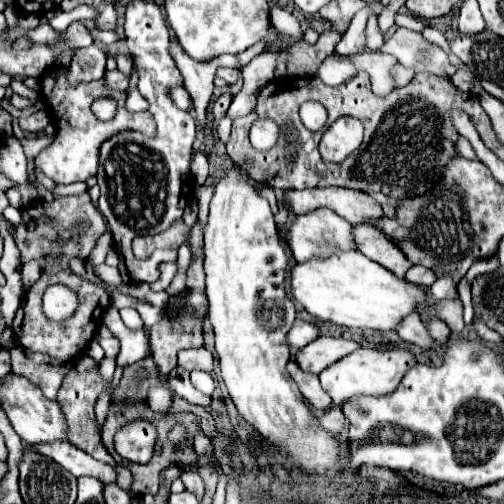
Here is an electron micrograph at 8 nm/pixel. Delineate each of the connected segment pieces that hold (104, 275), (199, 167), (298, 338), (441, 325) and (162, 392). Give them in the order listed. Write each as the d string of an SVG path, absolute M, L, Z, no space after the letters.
M99 266L94 267L94 273L100 279L104 279L106 283L114 283L114 285L118 285L118 283L122 283L122 277L120 277L120 271L118 269L114 269L109 266L104 266L102 269L99 269Z
M195 151L195 156L190 166L190 173L197 185L206 183L209 176L209 161L208 157L201 151Z
M296 319L294 327L288 333L288 343L290 343L290 347L302 349L302 347L306 347L310 341L314 341L318 337L320 337L320 327L318 325L302 321L302 319Z
M430 317L430 323L428 323L428 331L430 335L440 341L440 343L446 343L450 339L450 329L444 321L440 321L438 317Z
M154 387L150 389L148 393L148 403L154 411L168 411L170 405L172 405L172 399L170 399L170 391L168 389L162 389L162 387Z

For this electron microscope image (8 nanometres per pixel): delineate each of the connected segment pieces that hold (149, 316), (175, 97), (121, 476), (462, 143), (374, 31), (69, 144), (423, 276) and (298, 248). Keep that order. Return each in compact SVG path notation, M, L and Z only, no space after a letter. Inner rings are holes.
M140 303L138 307L138 313L142 315L142 321L144 321L144 327L152 327L154 323L158 323L158 317L162 317L162 309L160 307L154 307L154 305L148 305L148 303Z
M176 87L176 89L172 89L172 91L170 91L170 97L172 97L172 101L174 101L180 109L184 109L184 111L190 111L190 109L192 109L190 95L186 93L184 87Z
M72 369L72 371L64 377L62 387L58 389L57 400L62 407L62 411L64 411L64 415L66 415L68 427L70 427L70 429L68 429L68 439L70 439L70 443L76 445L76 447L80 447L82 451L90 453L92 457L96 457L96 459L100 459L100 461L104 461L104 463L114 465L116 471L118 471L118 481L116 481L116 483L118 483L120 487L124 487L130 495L134 495L132 489L130 489L130 485L132 485L132 475L130 475L130 471L128 471L126 467L118 467L116 461L114 461L114 459L110 457L110 453L106 451L106 447L102 445L100 431L98 431L98 421L96 421L96 415L94 415L94 405L96 405L98 397L100 397L110 385L112 385L112 383L106 383L106 381L102 379L102 375L100 375L98 369L94 369L94 371L84 371L84 373L78 373L76 369Z
M460 137L460 139L458 139L458 145L456 145L456 151L458 151L458 155L460 155L460 157L464 157L464 159L474 159L474 161L480 161L480 159L476 157L474 149L470 147L470 141L466 141L464 137Z
M372 15L368 19L368 29L366 29L366 49L379 50L384 44L384 37L378 27L378 17Z
M52 67L52 69L46 69L46 73L42 75L40 81L42 81L40 97L46 103L46 109L50 113L50 117L54 119L58 131L56 131L54 143L36 157L36 169L40 169L44 175L48 175L54 183L76 183L76 181L86 181L88 177L96 175L100 145L106 139L110 139L112 135L116 135L120 131L140 131L140 133L152 137L156 131L152 115L146 111L128 113L124 109L126 95L122 91L112 91L106 85L102 85L104 79L92 81L92 83L80 83L78 87L70 87L66 81L66 69ZM100 97L116 99L116 117L114 119L100 121L92 113L92 103L94 103L94 99L100 99Z
M414 265L414 267L410 269L410 273L406 273L406 279L408 279L408 281L414 281L414 283L418 283L418 285L430 287L438 277L436 277L436 273L434 273L432 269L426 269L426 267L422 267L422 265Z
M316 209L308 215L298 215L286 233L286 241L296 261L358 249L354 243L354 227L330 209Z

